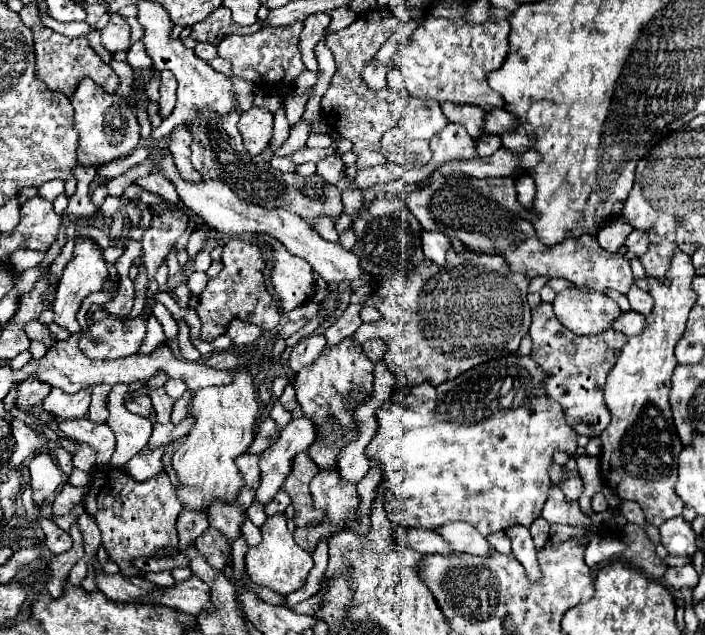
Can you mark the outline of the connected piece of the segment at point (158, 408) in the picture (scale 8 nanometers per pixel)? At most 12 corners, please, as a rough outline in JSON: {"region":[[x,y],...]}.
{"region":[[164,387],[142,389],[152,399],[158,423],[170,423],[174,401]]}

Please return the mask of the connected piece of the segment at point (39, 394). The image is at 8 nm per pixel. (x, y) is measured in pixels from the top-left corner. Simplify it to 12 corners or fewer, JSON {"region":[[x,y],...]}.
{"region":[[36,379],[18,385],[16,409],[42,409],[52,387]]}

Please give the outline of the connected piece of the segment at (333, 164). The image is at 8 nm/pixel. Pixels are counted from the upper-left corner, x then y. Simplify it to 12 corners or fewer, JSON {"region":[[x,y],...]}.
{"region":[[338,155],[318,161],[318,175],[336,185],[344,177],[344,163]]}

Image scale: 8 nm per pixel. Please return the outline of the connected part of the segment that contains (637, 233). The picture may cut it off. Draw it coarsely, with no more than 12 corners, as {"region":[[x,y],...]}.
{"region":[[634,229],[626,239],[630,253],[642,257],[648,249],[648,235]]}

